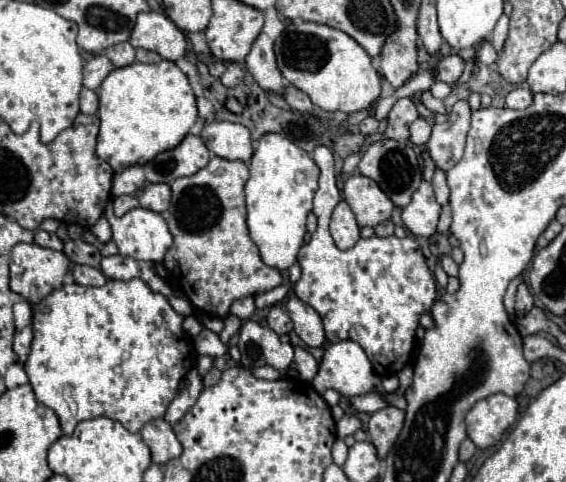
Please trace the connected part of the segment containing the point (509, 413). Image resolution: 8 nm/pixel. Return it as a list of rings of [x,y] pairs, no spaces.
[[[494,393],[486,399],[480,399],[466,415],[468,437],[480,449],[496,445],[506,429],[516,421],[516,413],[516,399],[504,393]]]

